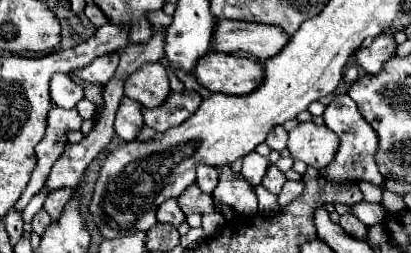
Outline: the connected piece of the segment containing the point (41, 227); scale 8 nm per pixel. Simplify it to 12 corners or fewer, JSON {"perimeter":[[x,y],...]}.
{"perimeter":[[40,209],[32,219],[32,231],[42,237],[50,217]]}

